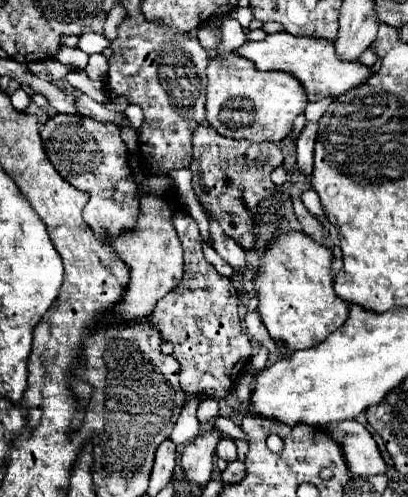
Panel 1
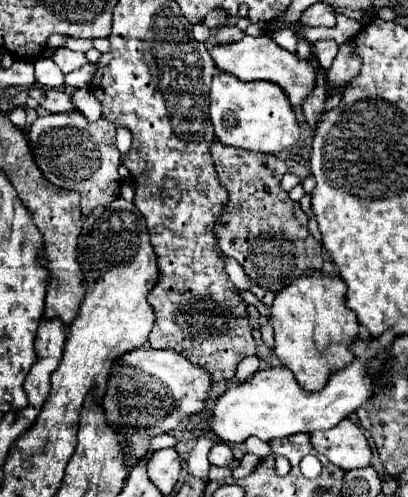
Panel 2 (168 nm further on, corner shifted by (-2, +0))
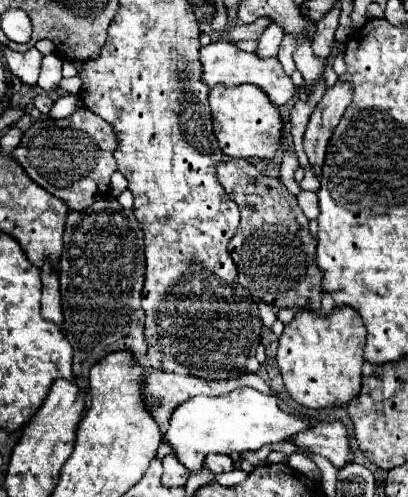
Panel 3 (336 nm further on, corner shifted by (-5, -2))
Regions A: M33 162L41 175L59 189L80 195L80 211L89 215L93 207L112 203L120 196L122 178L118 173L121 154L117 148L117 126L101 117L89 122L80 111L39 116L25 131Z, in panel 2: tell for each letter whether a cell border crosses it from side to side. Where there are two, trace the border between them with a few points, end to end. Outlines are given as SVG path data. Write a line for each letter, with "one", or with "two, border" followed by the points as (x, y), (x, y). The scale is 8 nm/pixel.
A: one

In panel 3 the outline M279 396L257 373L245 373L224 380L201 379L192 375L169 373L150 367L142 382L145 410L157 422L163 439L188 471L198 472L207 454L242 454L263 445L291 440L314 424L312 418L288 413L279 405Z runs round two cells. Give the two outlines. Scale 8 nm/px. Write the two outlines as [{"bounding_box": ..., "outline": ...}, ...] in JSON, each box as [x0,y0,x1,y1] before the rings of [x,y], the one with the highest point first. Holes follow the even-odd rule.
[{"bounding_box":[142,366,274,434],"outline":[[[151,366],[146,370],[146,374],[144,374],[142,400],[143,404],[145,404],[145,410],[150,412],[151,417],[157,422],[159,431],[164,434],[165,430],[168,429],[168,420],[171,419],[171,414],[173,414],[177,406],[181,405],[184,401],[188,401],[192,397],[199,395],[219,397],[220,395],[225,395],[234,389],[241,389],[242,387],[257,389],[263,394],[274,394],[274,391],[270,389],[270,385],[255,372],[245,373],[231,379],[208,380],[192,375],[169,373],[168,371],[155,369]]]},{"bounding_box":[163,387,315,472],"outline":[[[249,387],[234,389],[219,397],[192,397],[173,411],[163,439],[173,448],[174,454],[188,471],[198,472],[207,454],[230,455],[257,451],[263,445],[275,445],[285,439],[291,440],[296,433],[307,430],[314,424],[315,420],[312,418],[304,418],[283,410],[279,405],[279,398],[277,394],[263,394]]]}]

